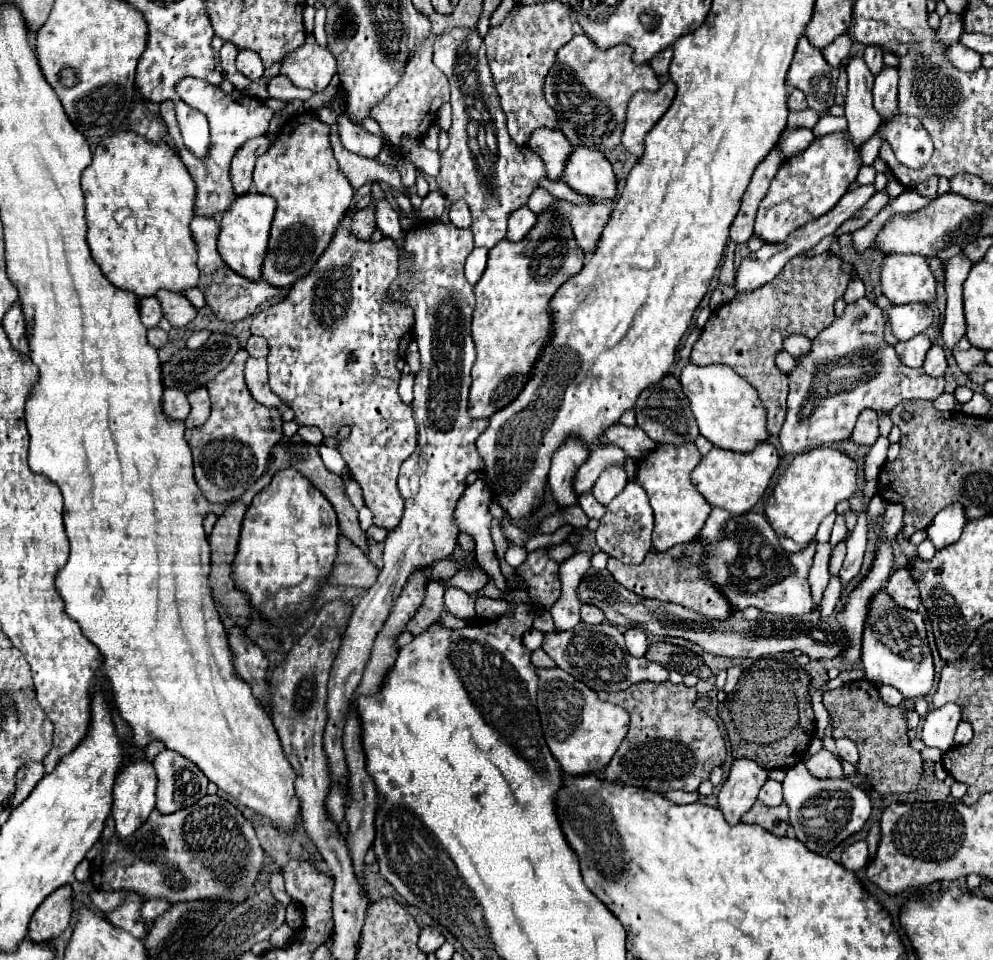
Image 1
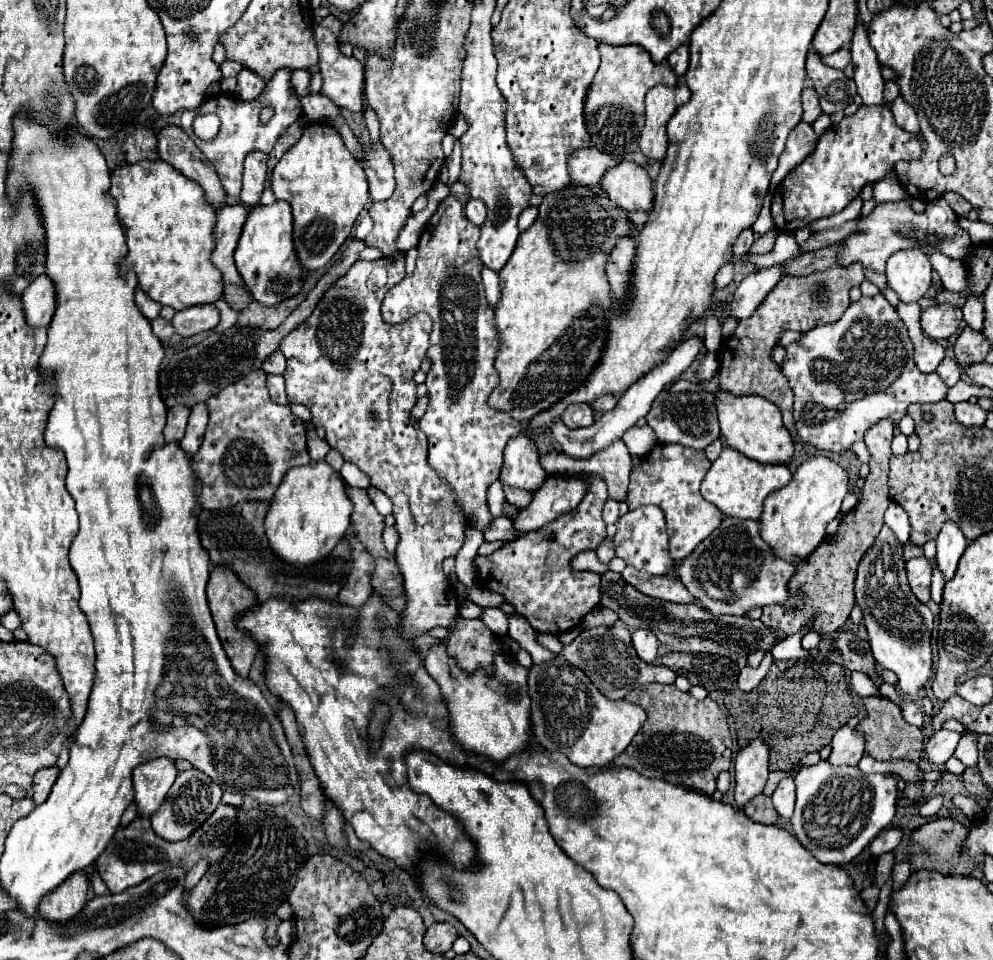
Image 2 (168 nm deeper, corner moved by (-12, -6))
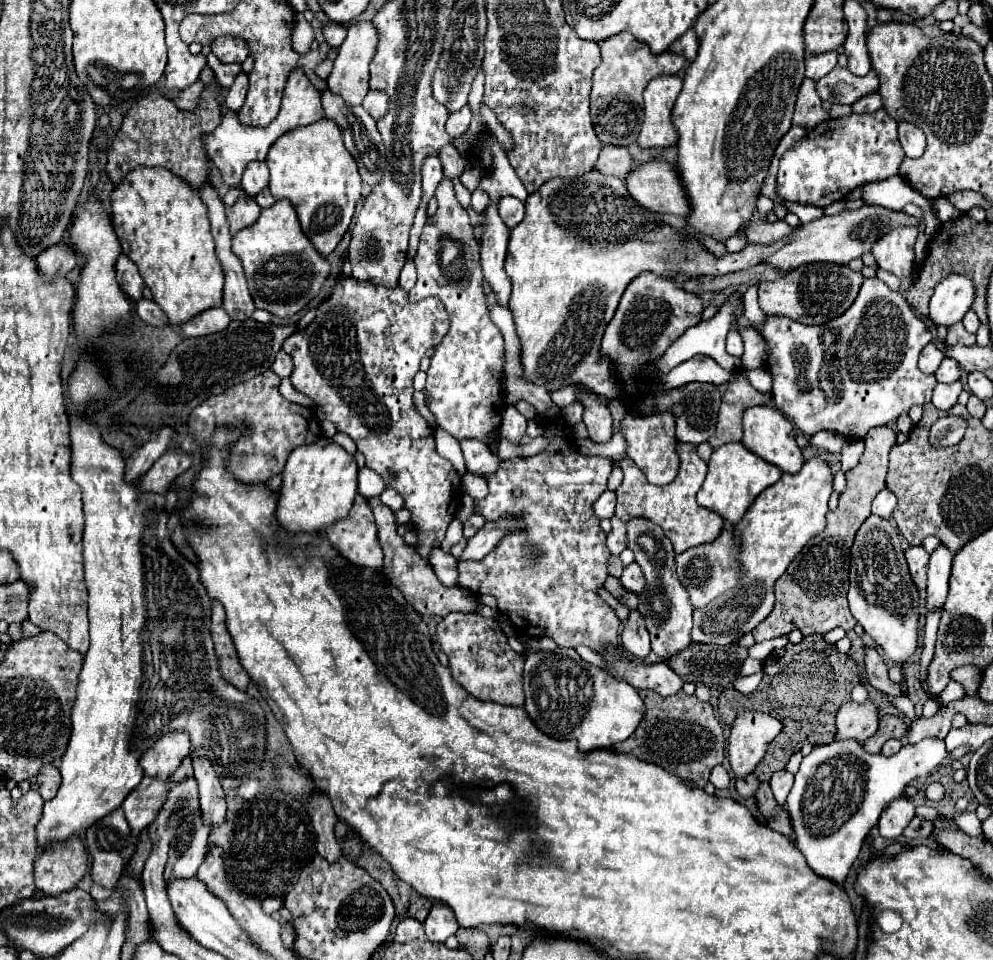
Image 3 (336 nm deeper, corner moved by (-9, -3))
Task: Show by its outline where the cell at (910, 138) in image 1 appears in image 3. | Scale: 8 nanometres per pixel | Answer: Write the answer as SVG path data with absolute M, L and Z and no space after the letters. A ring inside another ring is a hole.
M879 110L877 116L851 114L849 118L843 118L843 120L821 122L783 154L779 164L779 176L777 176L777 192L789 202L801 202L801 204L813 204L813 206L825 208L831 202L845 198L857 186L887 180L899 174L899 166L903 158L905 158L905 152L897 140L897 122L889 118L887 112L883 110Z

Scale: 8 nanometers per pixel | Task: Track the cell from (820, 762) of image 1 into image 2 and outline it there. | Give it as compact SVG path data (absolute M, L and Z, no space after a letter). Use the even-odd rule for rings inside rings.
M848 725L840 727L834 733L834 739L832 739L832 753L828 757L828 763L834 765L834 767L840 767L840 765L858 765L862 755L864 755L862 735L858 735Z

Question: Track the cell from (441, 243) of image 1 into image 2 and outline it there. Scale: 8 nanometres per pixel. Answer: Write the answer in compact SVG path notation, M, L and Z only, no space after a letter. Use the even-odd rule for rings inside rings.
M446 197L438 211L430 217L420 243L418 243L418 259L416 269L412 275L406 275L398 285L394 285L382 303L382 317L388 323L404 323L412 315L424 311L432 317L432 335L430 335L430 373L426 375L428 387L428 409L420 419L420 429L428 437L428 465L446 481L452 489L456 501L454 507L462 513L466 525L486 531L492 523L492 513L486 503L486 489L492 481L498 479L502 467L502 453L510 437L522 431L522 425L514 421L510 415L504 415L492 407L488 407L486 399L490 391L496 387L496 371L494 371L494 357L496 357L496 329L492 321L492 307L486 301L480 269L482 261L478 257L476 243L480 239L480 227L472 225L462 205L454 197Z

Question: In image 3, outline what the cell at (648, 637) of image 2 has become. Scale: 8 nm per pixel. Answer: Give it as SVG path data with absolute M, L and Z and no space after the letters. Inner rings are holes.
M637 612L629 614L629 620L621 632L621 644L635 658L645 658L651 652L649 634L645 632L645 624L641 624L641 616L637 616Z

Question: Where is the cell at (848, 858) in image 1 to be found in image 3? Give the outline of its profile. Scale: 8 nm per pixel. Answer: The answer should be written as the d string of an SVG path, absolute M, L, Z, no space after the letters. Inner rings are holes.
M907 796L895 798L879 818L879 832L883 838L897 838L903 834L909 820L915 816L915 806Z

